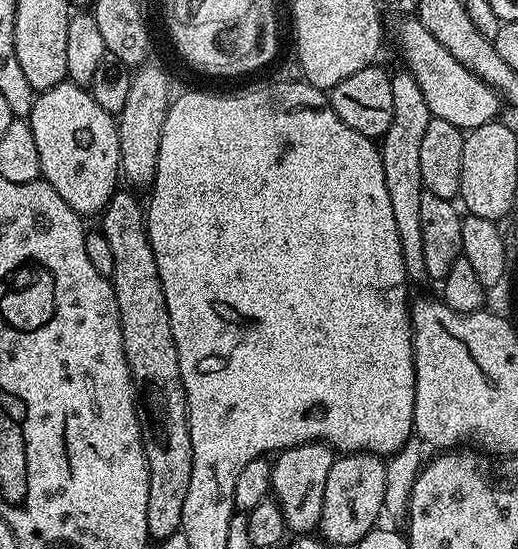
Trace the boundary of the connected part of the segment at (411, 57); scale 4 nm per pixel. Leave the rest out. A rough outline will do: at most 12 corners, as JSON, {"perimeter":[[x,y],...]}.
{"perimeter":[[417,17],[399,23],[406,70],[436,119],[466,133],[501,100]]}

